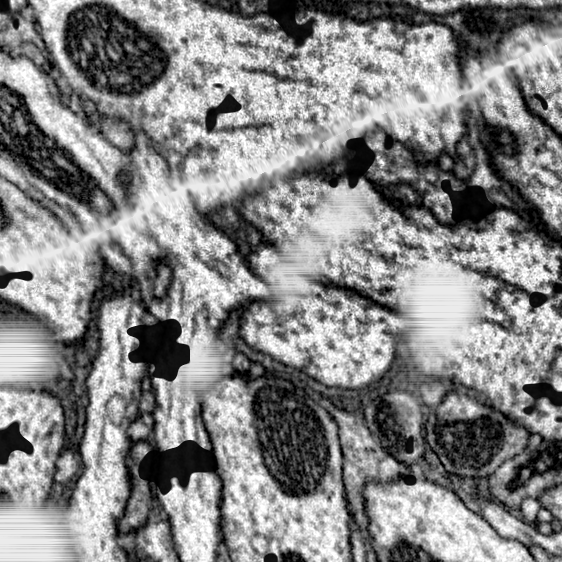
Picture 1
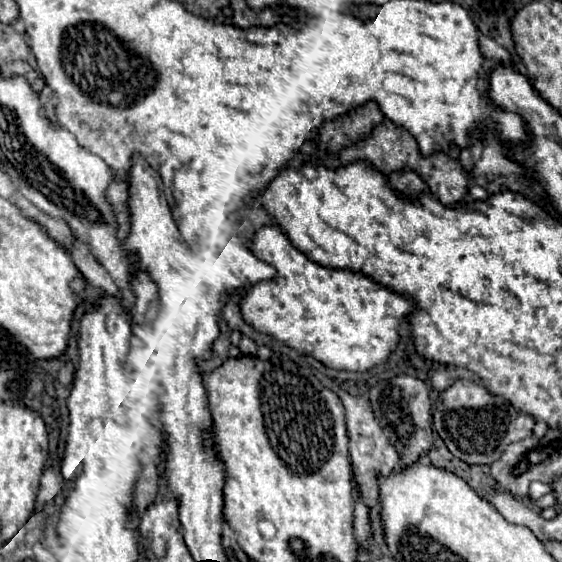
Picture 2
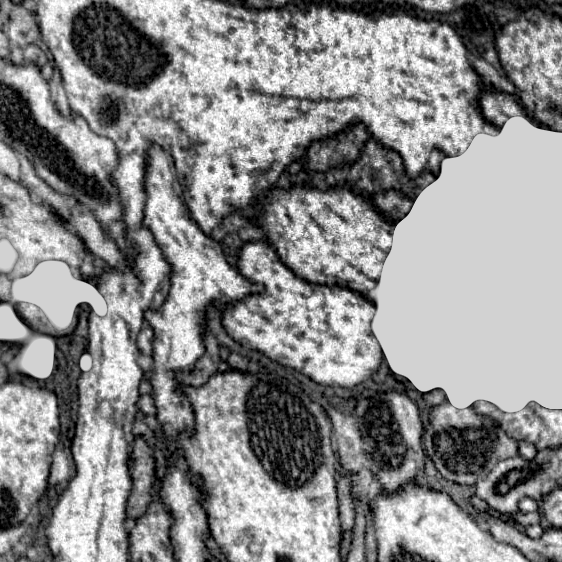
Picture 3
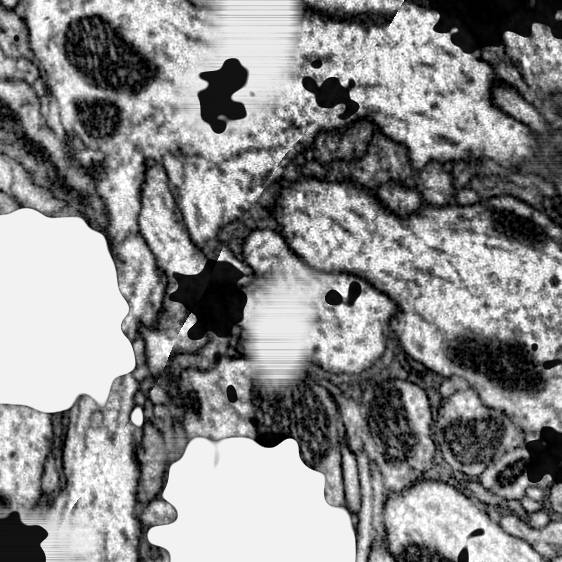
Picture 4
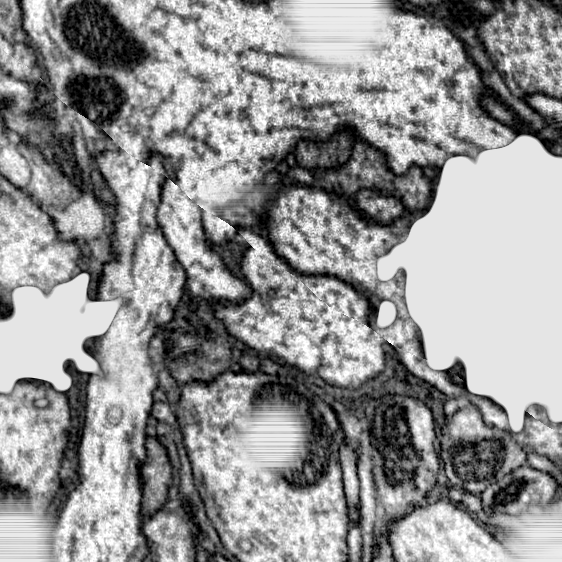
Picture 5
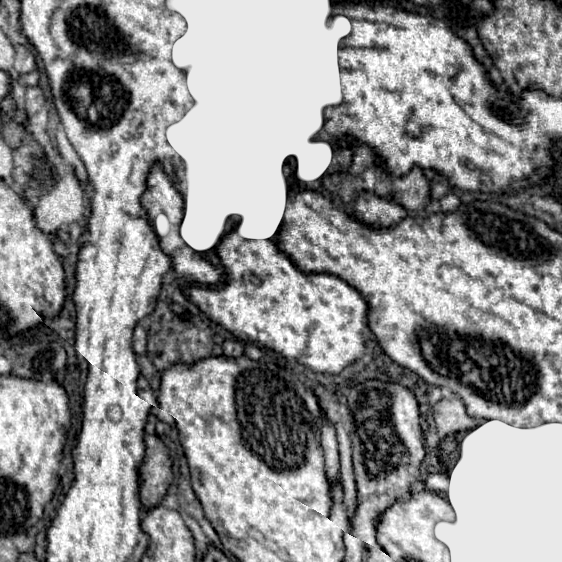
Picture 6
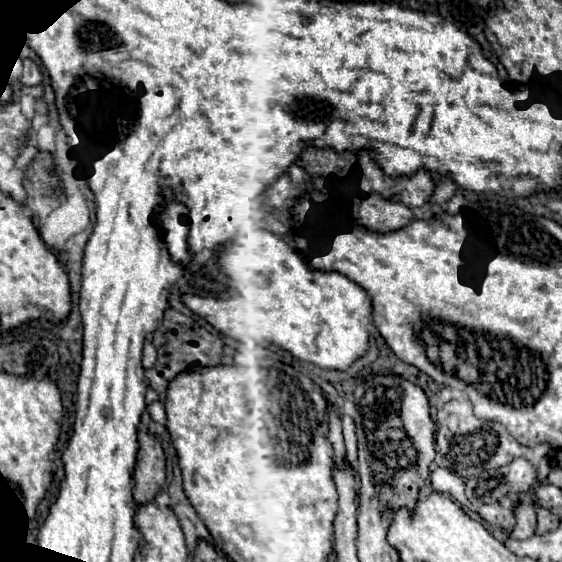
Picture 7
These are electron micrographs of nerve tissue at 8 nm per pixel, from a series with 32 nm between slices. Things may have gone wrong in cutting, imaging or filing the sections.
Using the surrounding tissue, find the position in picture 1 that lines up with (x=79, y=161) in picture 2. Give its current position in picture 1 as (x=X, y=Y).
(x=86, y=146)

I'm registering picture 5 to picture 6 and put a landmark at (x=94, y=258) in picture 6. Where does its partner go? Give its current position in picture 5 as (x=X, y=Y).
(x=112, y=271)

